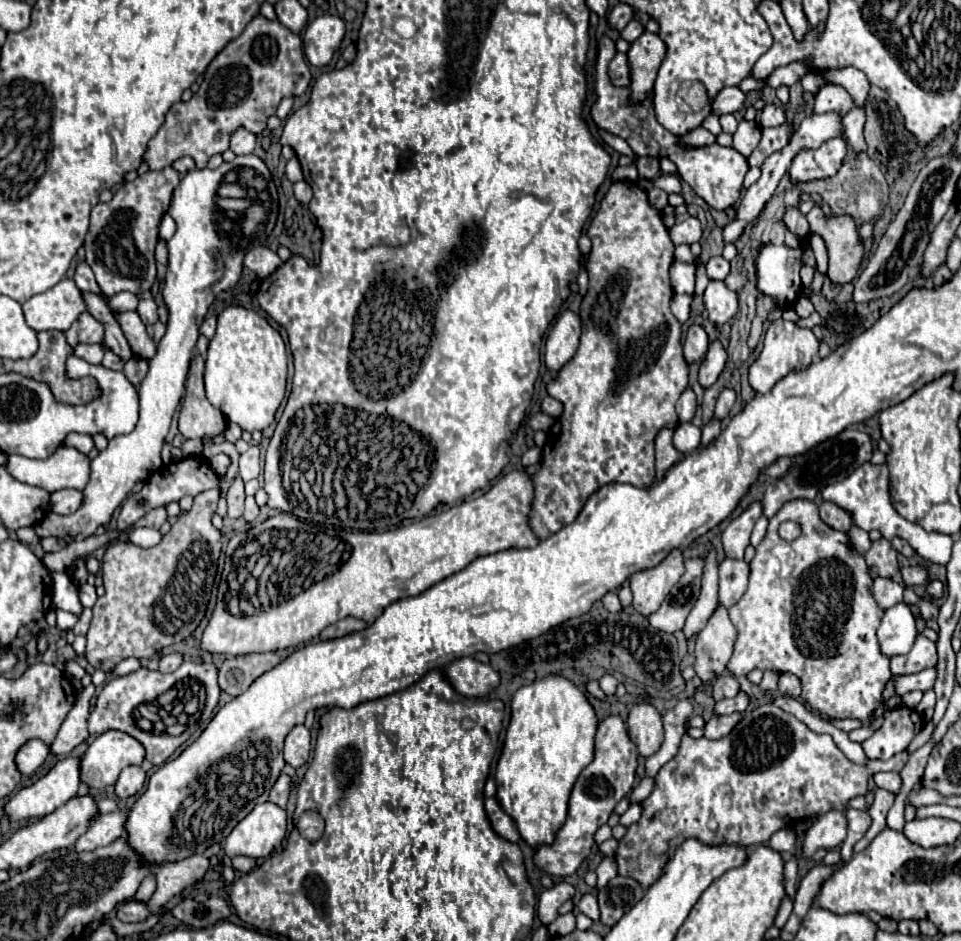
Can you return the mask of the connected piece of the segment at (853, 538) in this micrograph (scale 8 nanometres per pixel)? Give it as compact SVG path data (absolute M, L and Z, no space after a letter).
M853 525L853 527L847 531L847 537L849 537L853 549L855 549L859 555L865 555L865 553L869 551L869 547L871 547L871 539L869 539L867 531L863 531L863 529L859 529L859 527Z

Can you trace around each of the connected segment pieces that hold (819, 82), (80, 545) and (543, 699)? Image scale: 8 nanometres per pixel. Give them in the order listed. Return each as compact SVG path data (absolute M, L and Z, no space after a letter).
M806 74L800 80L800 82L801 82L802 87L805 91L809 91L810 93L813 93L814 95L825 84L825 81L822 78L822 76L810 75L810 74Z
M107 531L107 533L103 533L101 537L91 535L91 537L83 539L83 541L73 541L73 543L69 543L65 549L61 549L61 551L57 551L57 553L45 553L43 563L45 563L45 567L47 567L49 571L67 571L69 565L71 565L79 555L85 555L85 553L91 553L91 551L95 551L95 549L99 549L99 547L105 547L105 545L107 545L111 539L115 539L115 537L117 537L117 531Z
M547 675L535 679L533 683L521 687L513 695L511 723L507 727L503 751L495 769L495 783L497 783L495 797L501 809L515 821L521 839L529 847L539 849L541 845L551 845L555 841L557 831L563 827L573 783L577 781L579 773L589 765L589 761L593 761L595 731L597 731L597 717L585 693L577 685L559 675Z

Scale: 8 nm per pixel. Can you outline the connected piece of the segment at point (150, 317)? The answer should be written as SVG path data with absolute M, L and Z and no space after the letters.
M141 299L137 305L137 313L145 325L153 325L159 321L157 317L157 305L153 299Z

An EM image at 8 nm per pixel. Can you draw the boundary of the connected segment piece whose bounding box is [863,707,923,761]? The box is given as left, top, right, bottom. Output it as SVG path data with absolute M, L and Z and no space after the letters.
M907 707L893 709L883 725L863 741L863 749L869 759L891 759L895 753L907 749L911 739L923 729L923 719L917 711Z

